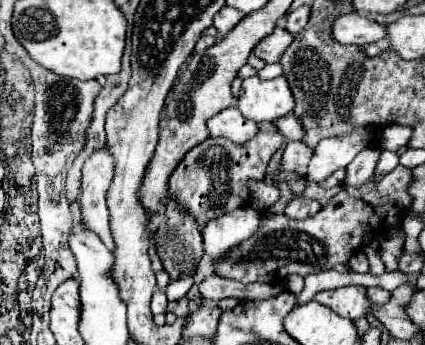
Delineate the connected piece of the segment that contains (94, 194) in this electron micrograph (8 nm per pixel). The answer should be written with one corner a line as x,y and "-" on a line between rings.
108,148
96,150
82,166
82,194
80,212
88,228
92,228
100,240
114,250
114,240
108,228
106,190
114,178
114,158

